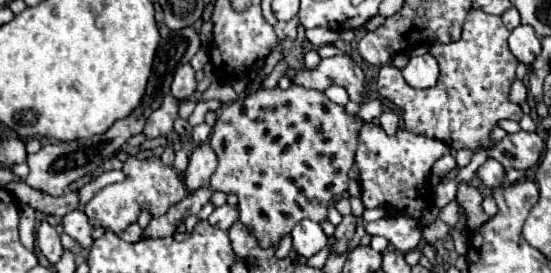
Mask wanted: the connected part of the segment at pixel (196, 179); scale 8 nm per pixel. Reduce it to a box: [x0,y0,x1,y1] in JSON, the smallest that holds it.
[185,143,217,193]

